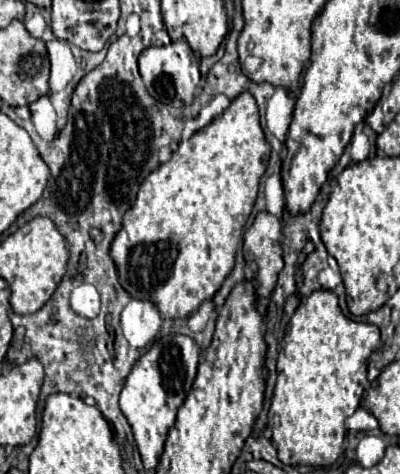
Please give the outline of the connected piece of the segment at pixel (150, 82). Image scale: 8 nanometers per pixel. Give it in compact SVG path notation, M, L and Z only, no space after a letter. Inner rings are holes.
M185 39L173 41L163 47L147 47L139 55L139 73L143 77L143 83L153 99L165 105L173 107L187 107L193 103L197 85L199 85L199 67L197 61L193 59L191 47L187 45Z

